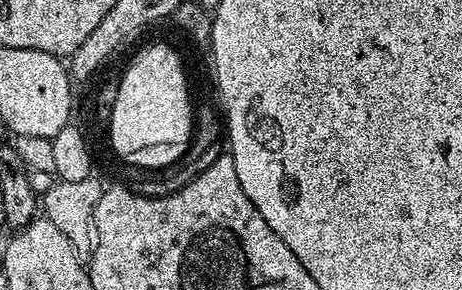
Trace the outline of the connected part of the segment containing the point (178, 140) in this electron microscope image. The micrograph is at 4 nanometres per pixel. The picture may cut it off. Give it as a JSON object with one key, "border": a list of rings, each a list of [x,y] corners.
{"border":[[[148,45],[132,57],[128,70],[119,74],[117,98],[110,108],[112,122],[108,133],[112,136],[112,149],[121,157],[124,165],[135,165],[137,169],[165,169],[179,159],[194,136],[194,105],[188,98],[188,77],[180,57],[168,45]]]}

